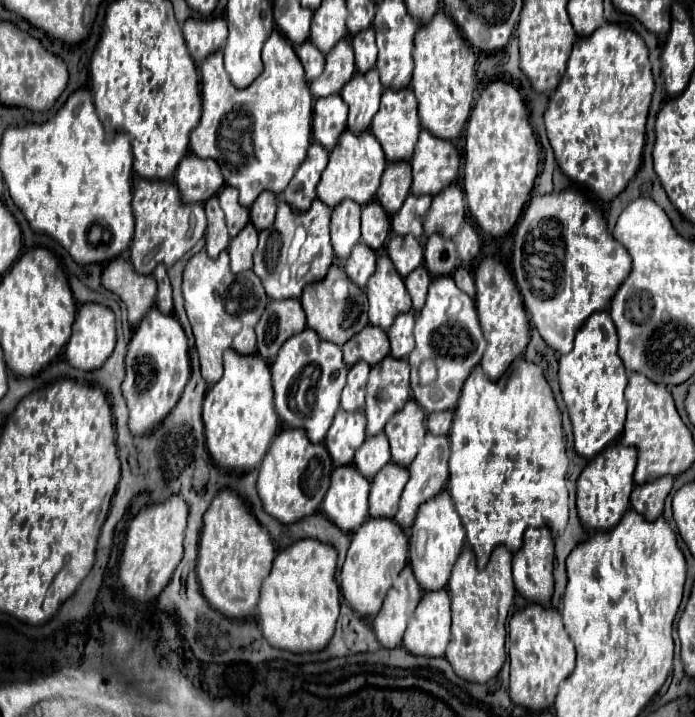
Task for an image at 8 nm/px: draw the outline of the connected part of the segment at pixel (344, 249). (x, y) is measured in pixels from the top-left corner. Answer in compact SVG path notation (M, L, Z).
M349 199L337 205L331 213L331 243L335 257L339 261L345 261L349 257L353 245L361 237L359 219L361 219L361 205Z

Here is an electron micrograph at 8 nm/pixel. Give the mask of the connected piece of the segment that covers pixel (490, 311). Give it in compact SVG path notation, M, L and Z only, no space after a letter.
M497 257L483 259L475 271L475 285L477 285L477 297L475 297L477 315L479 315L479 321L483 327L483 335L487 339L487 349L481 359L481 367L491 379L501 379L501 375L507 371L509 363L513 363L513 359L521 357L529 343L529 319L527 319L527 313L523 307L521 293L515 285L507 265L501 263L501 259L497 259Z

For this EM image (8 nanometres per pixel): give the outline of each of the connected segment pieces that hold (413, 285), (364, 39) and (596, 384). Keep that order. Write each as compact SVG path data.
M417 267L413 271L413 275L405 277L405 285L407 285L407 291L411 295L415 311L421 311L421 307L425 305L425 295L427 295L429 283L431 283L431 277L429 277L425 267Z
M365 29L359 35L353 37L351 41L353 51L355 51L355 67L357 73L367 73L369 69L375 67L377 61L377 45L375 45L375 33L373 29Z
M607 311L593 313L577 333L573 351L559 359L559 383L573 425L575 451L585 459L593 459L621 437L627 411L623 395L627 375L617 355L617 333Z

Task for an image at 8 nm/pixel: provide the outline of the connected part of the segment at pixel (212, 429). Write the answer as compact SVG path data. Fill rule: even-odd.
M225 351L223 377L217 385L209 387L205 395L203 423L205 447L217 467L235 473L249 473L257 469L273 441L273 435L279 431L279 419L273 407L269 363L257 353L243 357L235 351Z

